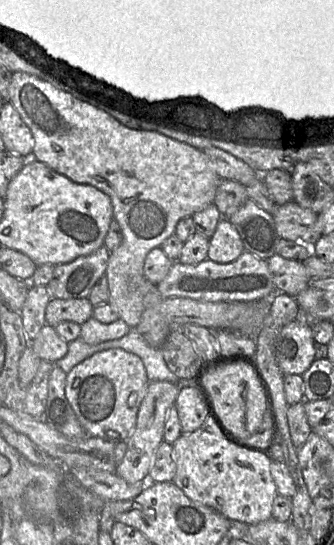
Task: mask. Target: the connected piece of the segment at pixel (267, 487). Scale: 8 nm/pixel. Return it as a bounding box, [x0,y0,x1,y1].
[172,415,277,524]

